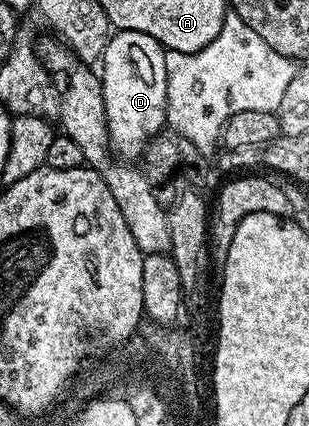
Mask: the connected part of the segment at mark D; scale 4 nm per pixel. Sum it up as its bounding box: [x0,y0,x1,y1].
[99,30,169,160]

